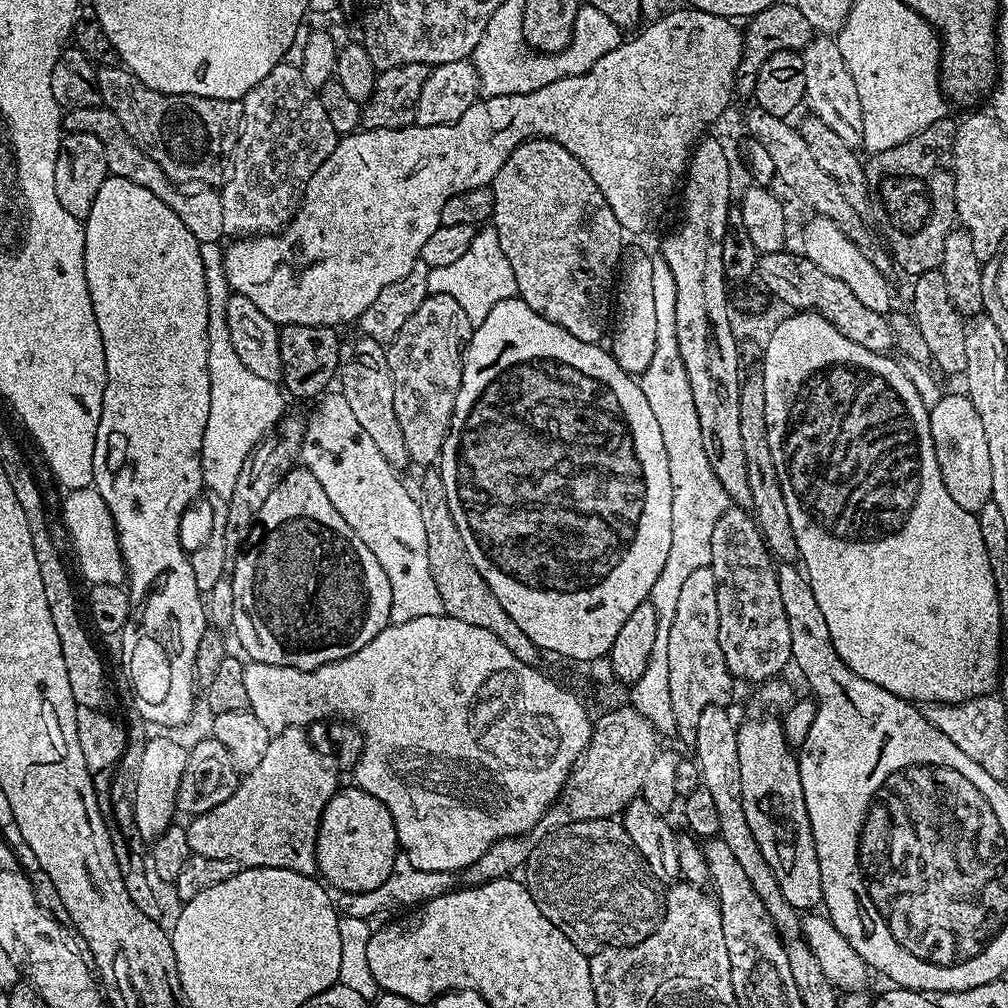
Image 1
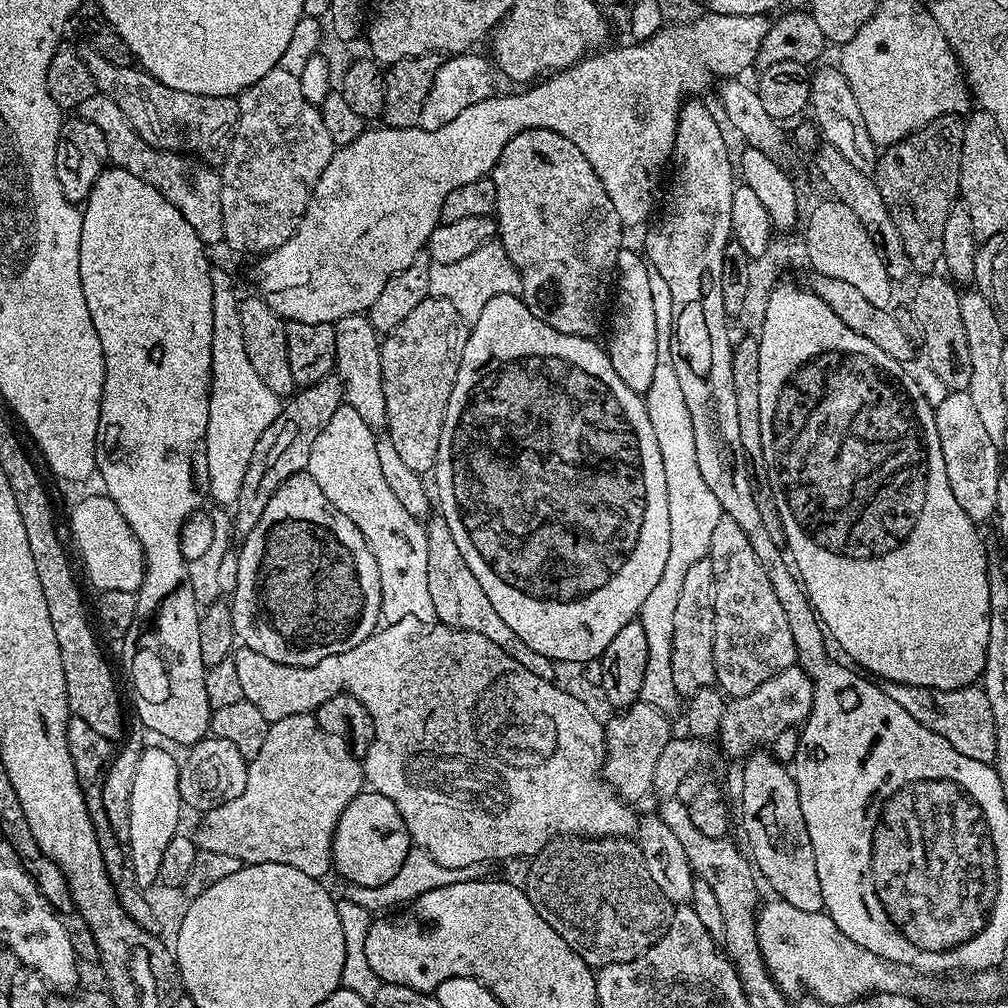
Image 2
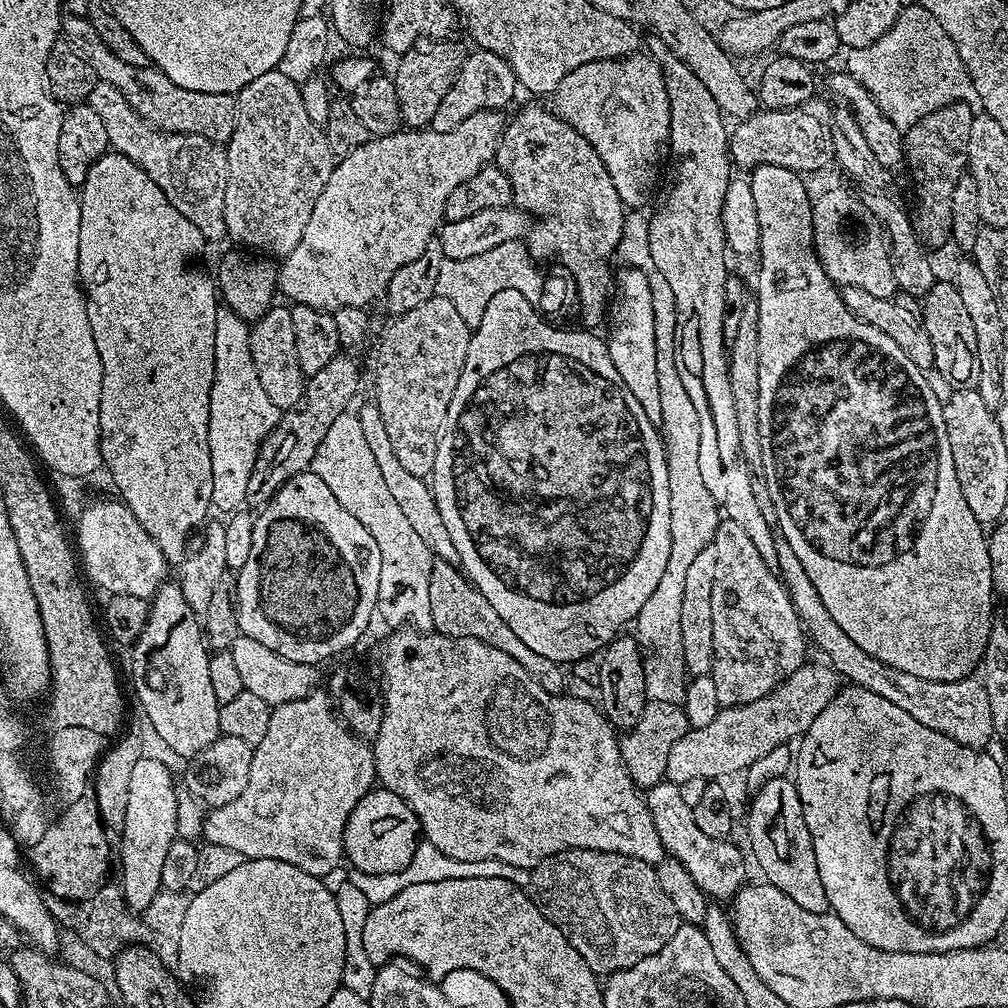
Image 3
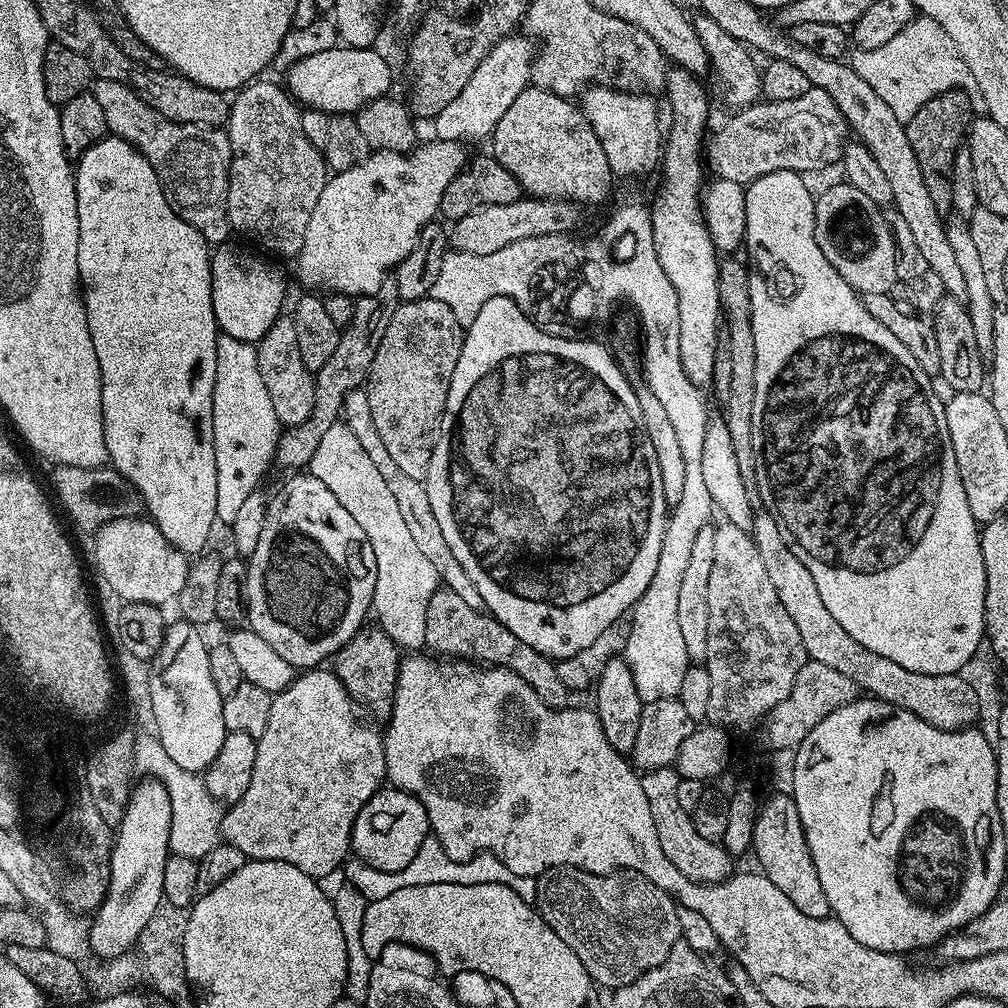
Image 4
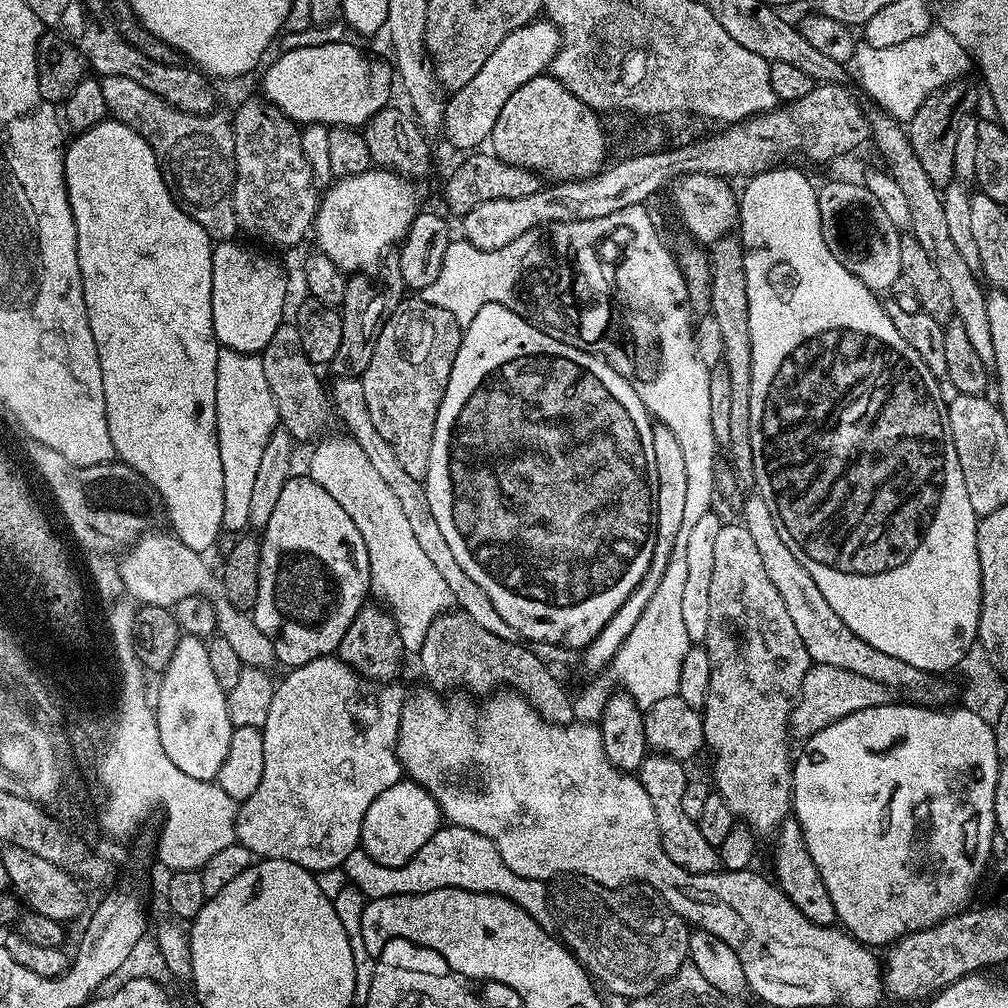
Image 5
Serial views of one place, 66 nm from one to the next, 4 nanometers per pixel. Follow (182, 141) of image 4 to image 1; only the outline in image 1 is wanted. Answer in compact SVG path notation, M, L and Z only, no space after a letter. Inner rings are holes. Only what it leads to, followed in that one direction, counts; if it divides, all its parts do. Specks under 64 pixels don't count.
M97 106L65 111L62 116L62 128L64 132L94 134L94 138L98 138L104 143L109 173L113 176L130 178L130 182L138 182L138 186L146 186L146 190L150 190L150 194L158 194L158 198L162 198L162 202L166 202L166 206L170 206L170 210L174 210L174 214L178 214L178 218L182 218L186 230L190 230L190 234L194 234L196 240L217 242L224 236L219 191L204 186L193 191L196 193L191 196L188 193L191 191L173 184L172 179L162 170L162 166L158 166L158 162L154 162L154 158L147 156L144 149L133 140L132 136L126 134L126 130L122 130L122 122L118 122L118 118L108 108Z

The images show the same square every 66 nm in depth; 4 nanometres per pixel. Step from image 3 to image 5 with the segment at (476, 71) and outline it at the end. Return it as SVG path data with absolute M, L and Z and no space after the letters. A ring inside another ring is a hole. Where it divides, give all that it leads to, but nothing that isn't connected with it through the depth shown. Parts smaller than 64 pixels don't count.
M537 18L531 24L514 30L514 34L506 34L498 50L486 58L482 70L478 70L466 86L455 89L447 97L443 135L448 135L449 142L456 148L479 149L483 145L480 143L491 137L494 122L498 122L498 114L502 114L502 106L506 106L506 98L510 98L518 86L526 86L530 78L547 73L560 53L560 45L560 32L547 18Z

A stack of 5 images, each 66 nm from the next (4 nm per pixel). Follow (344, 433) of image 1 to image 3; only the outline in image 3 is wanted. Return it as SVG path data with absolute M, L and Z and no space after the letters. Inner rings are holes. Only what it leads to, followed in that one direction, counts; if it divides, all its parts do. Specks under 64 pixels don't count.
M347 412L334 420L329 433L315 452L310 470L318 474L318 478L330 487L330 492L339 504L366 527L378 546L382 562L376 603L379 619L384 619L392 630L401 626L412 630L431 629L430 570L433 554L426 542L422 542L422 538L414 534L410 522L406 522L402 510L391 497L390 490L379 473L378 462L363 437L359 415Z

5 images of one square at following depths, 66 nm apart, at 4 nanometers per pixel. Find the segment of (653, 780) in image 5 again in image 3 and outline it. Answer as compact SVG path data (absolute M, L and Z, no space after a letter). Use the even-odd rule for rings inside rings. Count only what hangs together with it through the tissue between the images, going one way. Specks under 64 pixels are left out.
M663 779L646 792L650 818L654 818L654 826L658 830L658 838L665 853L671 859L682 862L690 878L694 878L696 885L704 891L705 897L716 902L731 901L749 879L744 856L732 845L731 839L715 840L698 830L692 808L682 802L679 790L679 784L672 784Z

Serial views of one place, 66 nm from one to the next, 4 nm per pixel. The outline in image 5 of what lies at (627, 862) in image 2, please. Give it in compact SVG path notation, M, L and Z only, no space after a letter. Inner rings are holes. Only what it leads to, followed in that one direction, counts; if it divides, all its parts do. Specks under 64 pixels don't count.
M565 874L557 876L547 885L548 890L548 911L551 919L556 920L555 931L558 933L559 939L571 950L577 960L587 968L589 975L593 981L598 982L601 989L613 992L625 998L635 998L637 996L645 996L647 992L652 992L660 985L661 982L671 978L678 969L685 967L688 960L688 933L689 925L678 914L674 914L674 910L670 910L670 906L660 897L660 893L647 886L625 886L622 888L607 888L598 882L594 882L585 876L577 876L575 874Z

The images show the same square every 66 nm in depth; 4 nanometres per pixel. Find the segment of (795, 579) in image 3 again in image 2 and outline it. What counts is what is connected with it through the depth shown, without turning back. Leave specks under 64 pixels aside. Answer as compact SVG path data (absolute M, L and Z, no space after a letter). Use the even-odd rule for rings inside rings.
M905 684L883 685L886 694L915 718L922 722L926 730L934 730L958 750L958 754L966 754L966 758L974 758L983 764L992 764L995 758L995 726L993 711L990 710L990 701L986 698L984 689L980 686L959 688L958 690L934 690L926 686L906 686Z

